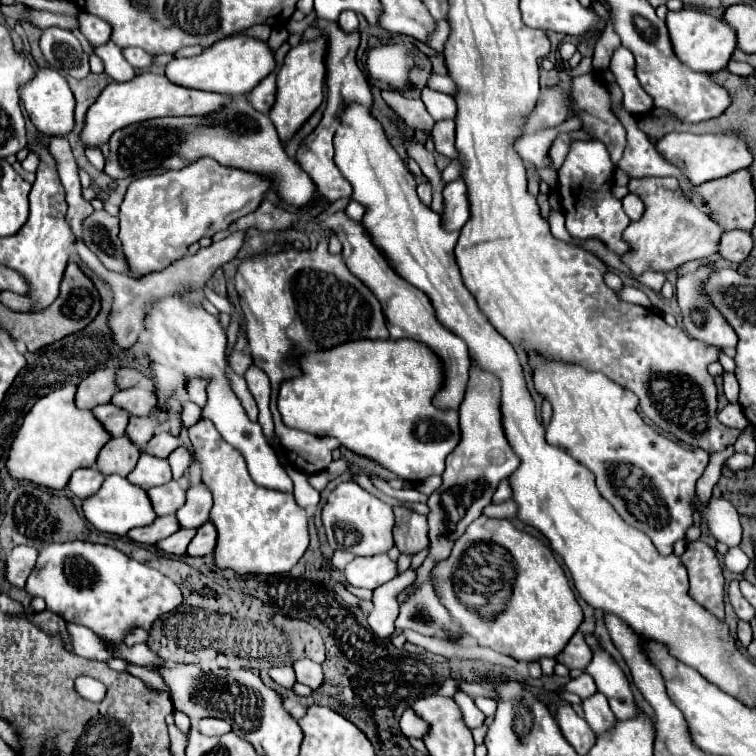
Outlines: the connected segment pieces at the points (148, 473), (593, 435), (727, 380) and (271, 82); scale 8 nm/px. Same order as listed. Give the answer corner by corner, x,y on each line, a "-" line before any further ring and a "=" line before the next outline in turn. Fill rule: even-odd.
141,454
135,470
127,476
127,480
143,490
149,490
153,486
165,484
171,480
171,470
167,460
163,458
155,458
149,454
=
533,354
529,356
529,362
535,368
535,388
553,406
553,418
547,428
547,442
563,448
569,456
587,466
597,478
599,494
617,510
617,514
633,528
645,532
661,554
671,554
673,544
677,540
685,540
685,532
693,526
695,484
709,464
709,454
705,450
685,450
677,442
657,434
637,414
637,396
609,380
605,374
587,372
581,366
571,364
541,362
=
727,372
723,374
723,390
725,390
725,396
731,404
739,402
739,384
733,374
727,374
=
269,74
265,80
261,80
249,94
249,102
263,114
269,114
273,102
275,102
275,74

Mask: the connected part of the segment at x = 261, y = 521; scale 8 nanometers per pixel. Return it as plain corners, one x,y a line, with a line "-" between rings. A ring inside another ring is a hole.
199,420
189,430
191,452
201,466
201,482
211,488
213,508
209,522
217,528
215,566
241,576
289,574
309,546
307,514
295,504
293,494
283,494
255,484
247,472
245,458
227,444
209,420

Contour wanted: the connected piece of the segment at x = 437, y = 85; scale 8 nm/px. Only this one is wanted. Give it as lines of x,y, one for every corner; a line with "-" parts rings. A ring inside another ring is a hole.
431,74
431,78
429,78
427,86
429,86
431,90
439,90
439,92
445,92
445,94
451,94
451,92
453,92
453,88
455,88
451,78
446,75
439,74

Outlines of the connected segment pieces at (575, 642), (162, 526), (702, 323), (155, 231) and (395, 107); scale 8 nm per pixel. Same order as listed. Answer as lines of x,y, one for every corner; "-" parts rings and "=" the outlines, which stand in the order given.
577,632
577,634
569,640
569,644
565,646
565,650
557,656
557,662
565,664
569,670
575,670
575,668
585,670
587,664
591,662
591,656
593,656
593,652
591,652
589,646
585,644
583,634
=
163,516
163,518
157,518
149,526
133,528
131,532
127,532
127,538
133,542
139,542
139,544
145,544
145,546
153,546
159,540
175,534
177,530
179,530
179,524
177,524
175,516
=
703,264
693,274
679,278
677,300
683,312
683,324
687,334
691,334
699,342
723,350
727,346
737,346
737,336
701,292
701,280
705,280
711,270
711,266
=
201,158
181,170
147,173
137,177
127,188
121,204
121,248
127,260
129,274
141,278
151,272
161,272
167,264
189,254
189,246
203,236
213,236
225,230
233,220
253,212
269,182
261,176
225,168
211,158
=
395,90
383,91
382,96
387,105
397,114
398,119
407,124
411,130
415,130
415,128
431,130
431,126
435,124
435,120
429,116
429,112
421,100
406,98

